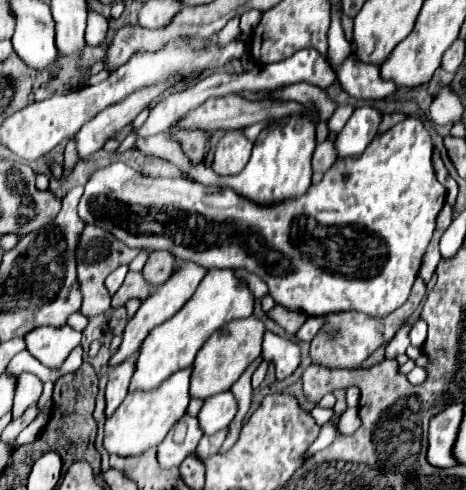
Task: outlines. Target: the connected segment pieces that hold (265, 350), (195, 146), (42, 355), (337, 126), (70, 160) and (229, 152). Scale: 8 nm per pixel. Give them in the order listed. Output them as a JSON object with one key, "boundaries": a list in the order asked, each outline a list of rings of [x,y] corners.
{"boundaries":[[[[266,331],[264,345],[262,345],[262,357],[276,365],[276,379],[282,381],[300,367],[302,355],[300,355],[300,347],[294,341],[282,339],[282,337]]],[[[194,131],[192,135],[180,135],[178,141],[182,143],[182,149],[184,149],[186,155],[192,159],[192,163],[202,163],[206,137],[208,137],[208,135],[200,135],[200,131]]],[[[36,327],[24,337],[26,351],[46,367],[60,367],[70,351],[80,345],[80,339],[82,333],[72,327]]],[[[344,105],[344,107],[338,107],[336,109],[336,115],[332,115],[332,119],[328,121],[330,129],[332,129],[334,133],[339,133],[342,130],[342,127],[346,125],[348,117],[350,117],[353,112],[354,108],[350,105]]],[[[70,139],[68,143],[66,143],[66,149],[64,149],[64,171],[68,173],[72,167],[74,167],[74,163],[78,161],[78,153],[76,153],[76,141],[74,139]]],[[[240,129],[228,131],[214,147],[212,169],[218,175],[236,175],[246,167],[250,151],[252,141],[248,141]]]]}

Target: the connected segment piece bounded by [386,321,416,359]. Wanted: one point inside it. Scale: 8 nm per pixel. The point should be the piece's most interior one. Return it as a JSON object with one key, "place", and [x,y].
{"place":[400,341]}

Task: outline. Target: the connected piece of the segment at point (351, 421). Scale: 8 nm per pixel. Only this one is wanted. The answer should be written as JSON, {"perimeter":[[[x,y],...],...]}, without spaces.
{"perimeter":[[[348,409],[346,415],[340,419],[338,429],[340,429],[342,435],[352,435],[352,433],[356,433],[356,429],[360,427],[360,423],[362,423],[362,421],[360,421],[356,409]]]}

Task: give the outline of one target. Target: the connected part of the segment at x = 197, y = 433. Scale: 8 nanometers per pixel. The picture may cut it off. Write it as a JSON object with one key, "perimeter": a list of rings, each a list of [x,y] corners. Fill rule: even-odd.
{"perimeter":[[[184,415],[176,421],[172,431],[166,435],[166,439],[158,445],[158,463],[164,469],[178,467],[184,457],[196,451],[200,437],[204,431],[198,425],[198,417]]]}

